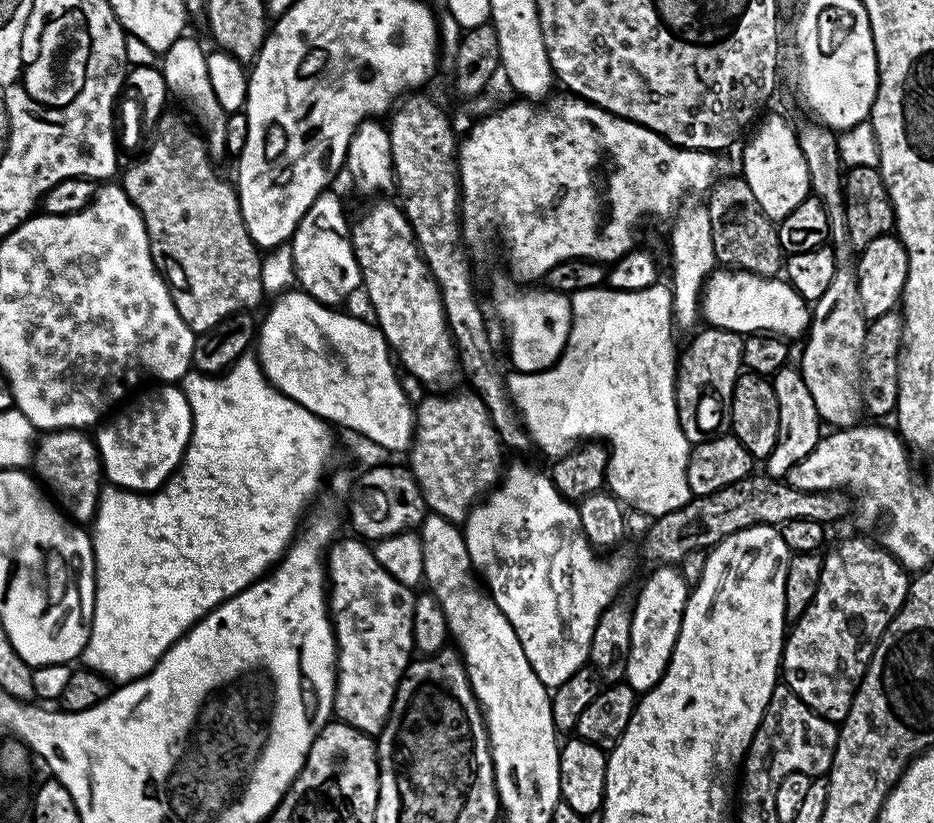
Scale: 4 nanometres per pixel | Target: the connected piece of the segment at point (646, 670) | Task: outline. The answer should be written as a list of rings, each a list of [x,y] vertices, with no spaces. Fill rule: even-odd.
[[[661,565],[653,569],[652,580],[635,597],[633,619],[631,620],[631,646],[624,667],[625,683],[637,693],[652,689],[660,680],[680,632],[681,618],[688,601],[689,585],[683,575],[671,565]],[[666,587],[666,591],[662,591]]]

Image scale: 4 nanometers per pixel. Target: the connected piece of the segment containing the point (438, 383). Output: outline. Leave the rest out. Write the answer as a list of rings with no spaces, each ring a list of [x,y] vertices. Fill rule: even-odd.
[[[380,200],[372,204],[351,225],[352,249],[360,267],[360,279],[363,291],[368,291],[368,300],[376,311],[375,323],[385,336],[388,347],[404,363],[404,368],[416,380],[429,384],[429,389],[444,390],[447,384],[456,380],[456,371],[461,371],[462,360],[458,355],[457,342],[449,328],[444,302],[440,293],[439,282],[432,276],[427,262],[421,256],[416,245],[416,235],[399,203],[391,204]]]

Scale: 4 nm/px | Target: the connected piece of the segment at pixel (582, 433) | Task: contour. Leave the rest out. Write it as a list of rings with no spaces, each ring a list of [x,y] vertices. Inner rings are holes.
[[[657,282],[646,290],[634,290],[633,292],[616,292],[607,286],[595,288],[582,288],[571,293],[572,302],[572,330],[568,335],[568,347],[565,348],[559,360],[551,368],[545,368],[543,372],[530,372],[517,375],[511,381],[511,393],[518,401],[519,410],[523,416],[523,425],[531,435],[536,444],[540,443],[544,448],[569,447],[568,440],[576,442],[606,442],[610,449],[610,463],[607,465],[606,484],[613,496],[625,505],[637,508],[645,512],[648,518],[657,518],[670,511],[678,511],[686,507],[688,501],[693,498],[692,491],[688,485],[688,454],[690,445],[686,434],[680,425],[680,405],[676,382],[678,379],[678,351],[676,352],[676,336],[674,321],[672,319],[672,289],[667,283]]]

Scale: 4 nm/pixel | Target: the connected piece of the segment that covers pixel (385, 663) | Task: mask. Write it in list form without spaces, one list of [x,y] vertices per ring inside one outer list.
[[[337,539],[326,552],[327,579],[346,584],[338,602],[330,602],[338,645],[334,712],[346,724],[379,734],[392,712],[396,688],[414,656],[412,623],[417,593],[386,574],[375,551],[363,539],[355,539]]]

